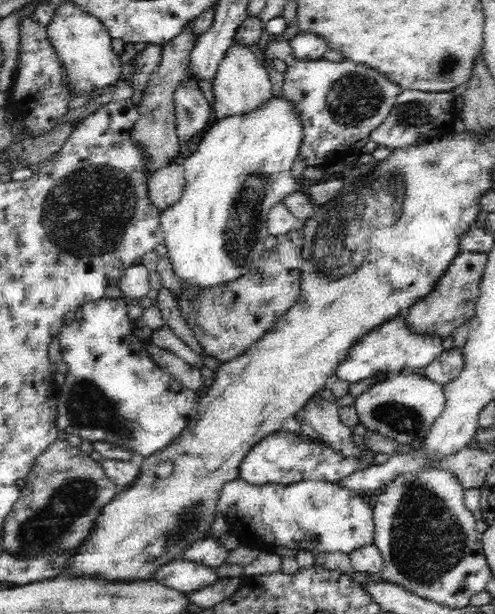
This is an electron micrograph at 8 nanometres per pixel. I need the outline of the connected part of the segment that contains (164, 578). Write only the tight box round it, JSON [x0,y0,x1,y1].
[152,558,218,594]

